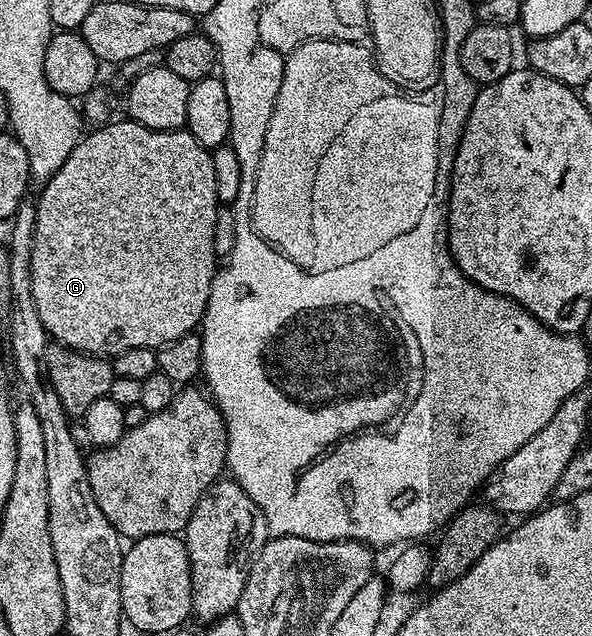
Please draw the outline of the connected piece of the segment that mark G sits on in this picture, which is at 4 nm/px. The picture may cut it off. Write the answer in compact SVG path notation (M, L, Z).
M112 119L106 125L92 128L77 143L77 147L73 147L73 151L69 155L69 159L65 159L65 163L61 163L61 171L57 171L57 175L53 175L42 186L43 194L37 197L37 223L35 224L35 238L32 247L32 293L33 302L37 307L37 314L40 315L41 323L44 325L44 331L52 342L67 345L71 349L76 349L82 353L92 353L94 357L114 358L116 353L121 351L129 351L133 347L145 347L146 349L154 349L158 351L162 345L173 343L173 339L181 339L181 335L196 332L200 328L203 316L205 315L205 307L209 303L209 291L211 284L217 272L217 258L213 251L213 227L217 219L217 211L219 210L220 200L215 190L215 180L213 179L213 163L211 162L211 154L205 146L197 143L197 139L193 139L193 135L188 133L186 128L170 129L169 131L157 131L150 129L144 125L138 125L133 120Z

